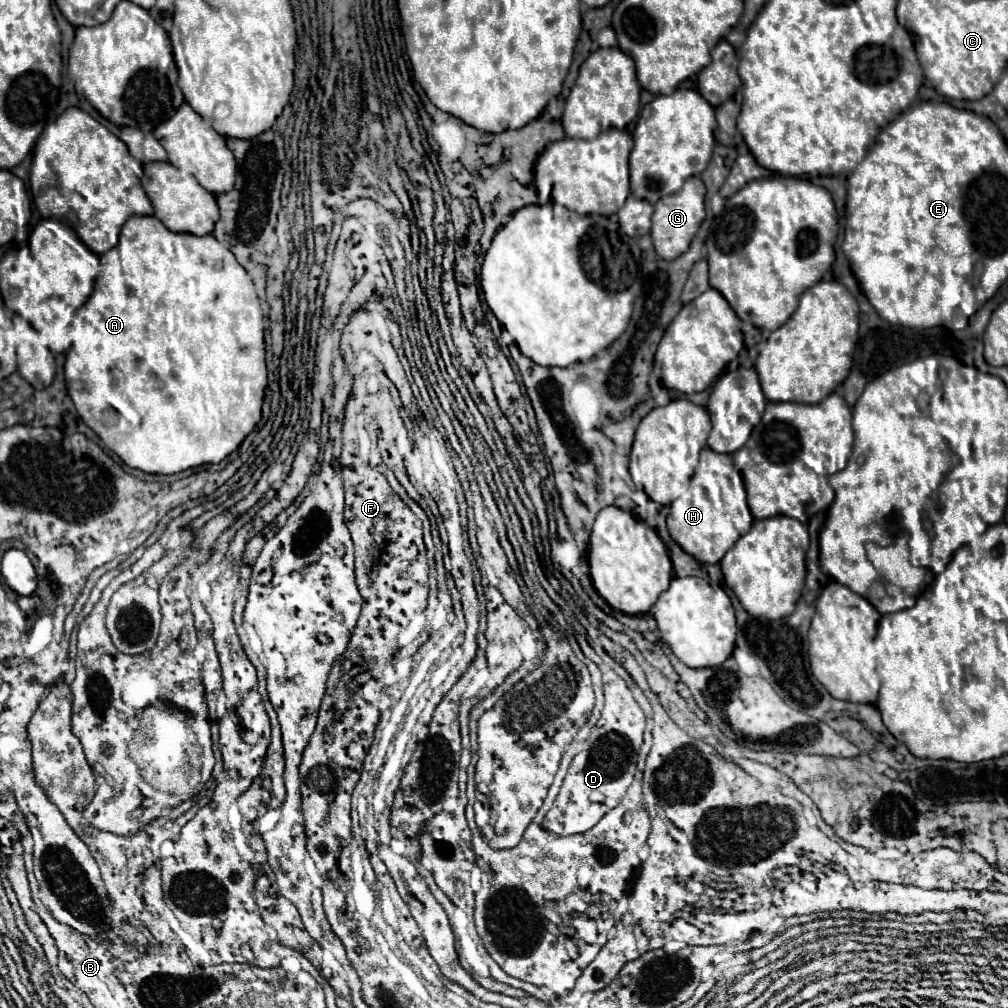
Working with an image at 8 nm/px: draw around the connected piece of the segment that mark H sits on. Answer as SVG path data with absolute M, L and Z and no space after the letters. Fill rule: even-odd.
M703 448L699 466L695 468L695 474L681 493L671 504L667 516L667 528L671 538L695 560L705 564L717 564L733 546L733 542L737 542L741 534L747 534L753 524L741 472L733 466L729 454L717 454L711 448Z

